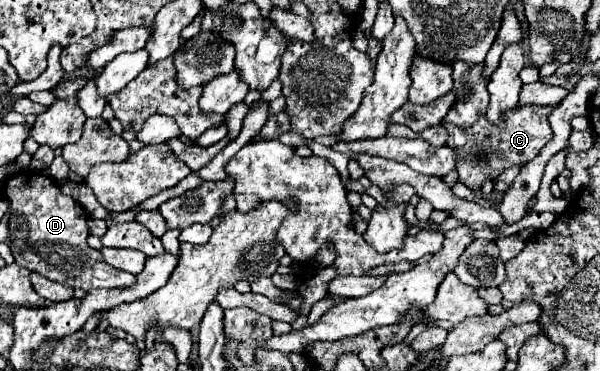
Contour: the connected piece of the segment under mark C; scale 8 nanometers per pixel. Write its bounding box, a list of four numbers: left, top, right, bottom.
[443,105,553,191]

